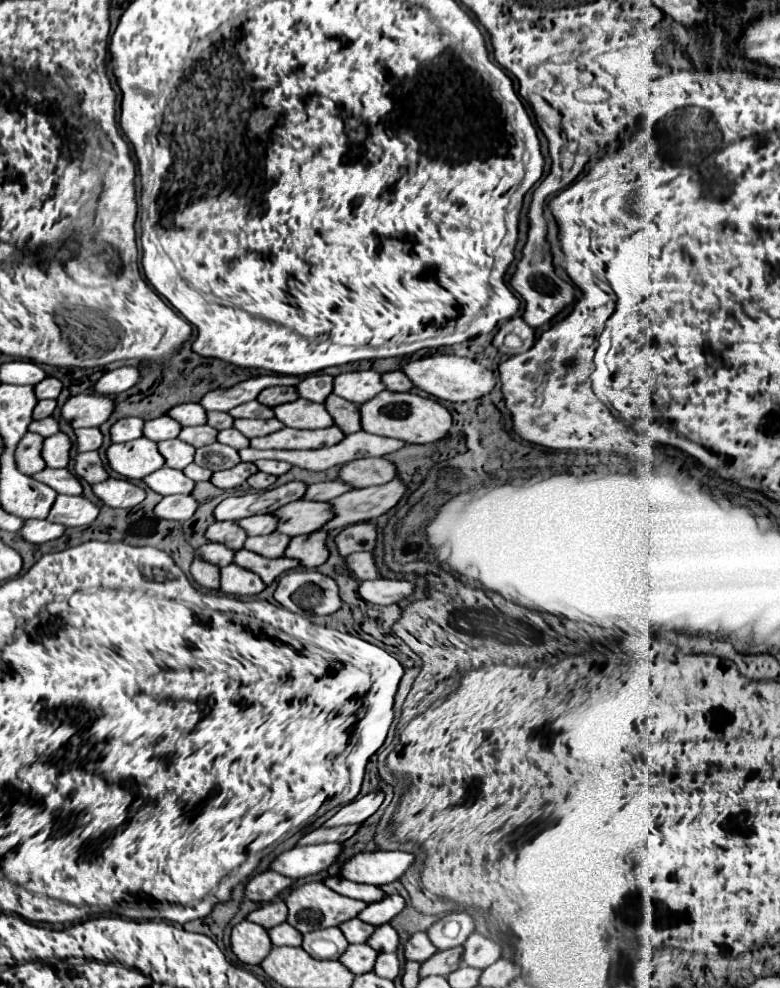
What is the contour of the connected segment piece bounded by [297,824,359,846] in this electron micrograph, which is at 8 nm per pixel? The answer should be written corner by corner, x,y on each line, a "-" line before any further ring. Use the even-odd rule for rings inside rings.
357,824
351,826
337,826
337,828
317,828
309,834
305,834
303,838
299,838
297,844
321,844
321,842
345,842
347,838
351,838
355,832
359,830

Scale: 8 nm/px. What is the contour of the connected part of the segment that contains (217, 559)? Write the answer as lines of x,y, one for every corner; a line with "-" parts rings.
213,542
203,544
201,548
197,548
197,550
195,550
195,558
207,560
207,562
211,562
211,564
219,564
219,568
223,568
223,566
231,564
233,556
235,556
235,552
233,552
233,550
225,548
223,544
213,544

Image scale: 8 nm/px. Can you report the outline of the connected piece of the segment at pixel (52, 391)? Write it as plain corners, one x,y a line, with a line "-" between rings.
43,378
39,384
35,384
35,396
41,400
41,398
57,398
59,392
61,392
61,382
57,378

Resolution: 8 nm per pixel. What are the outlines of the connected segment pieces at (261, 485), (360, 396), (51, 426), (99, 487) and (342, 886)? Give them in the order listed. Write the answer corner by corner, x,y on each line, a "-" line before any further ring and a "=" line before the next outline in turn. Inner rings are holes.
255,472
255,474
251,474
249,480
247,480
247,484
249,484
253,490
267,490
267,488
273,486
273,482
275,482
275,476
263,474
263,472
=
375,370
343,372
333,378
333,394
355,404
363,404
371,400
381,390
383,390
381,374
377,374
=
47,418
47,420
35,420
35,422
31,422
31,428
27,428
27,430
31,430
31,432
35,432
35,434
39,434
39,436
51,436
51,434
55,434
55,432
59,432
59,426
57,426
57,420
55,418
=
107,478
91,488
101,504
109,508
133,508
145,498
145,492
125,478
=
327,876
323,880
323,884
331,890
335,890
337,894
343,894
343,896
349,896
349,898
355,898
355,900
363,900
363,902
377,902
385,896
377,886
357,884
357,882
339,878
339,876

